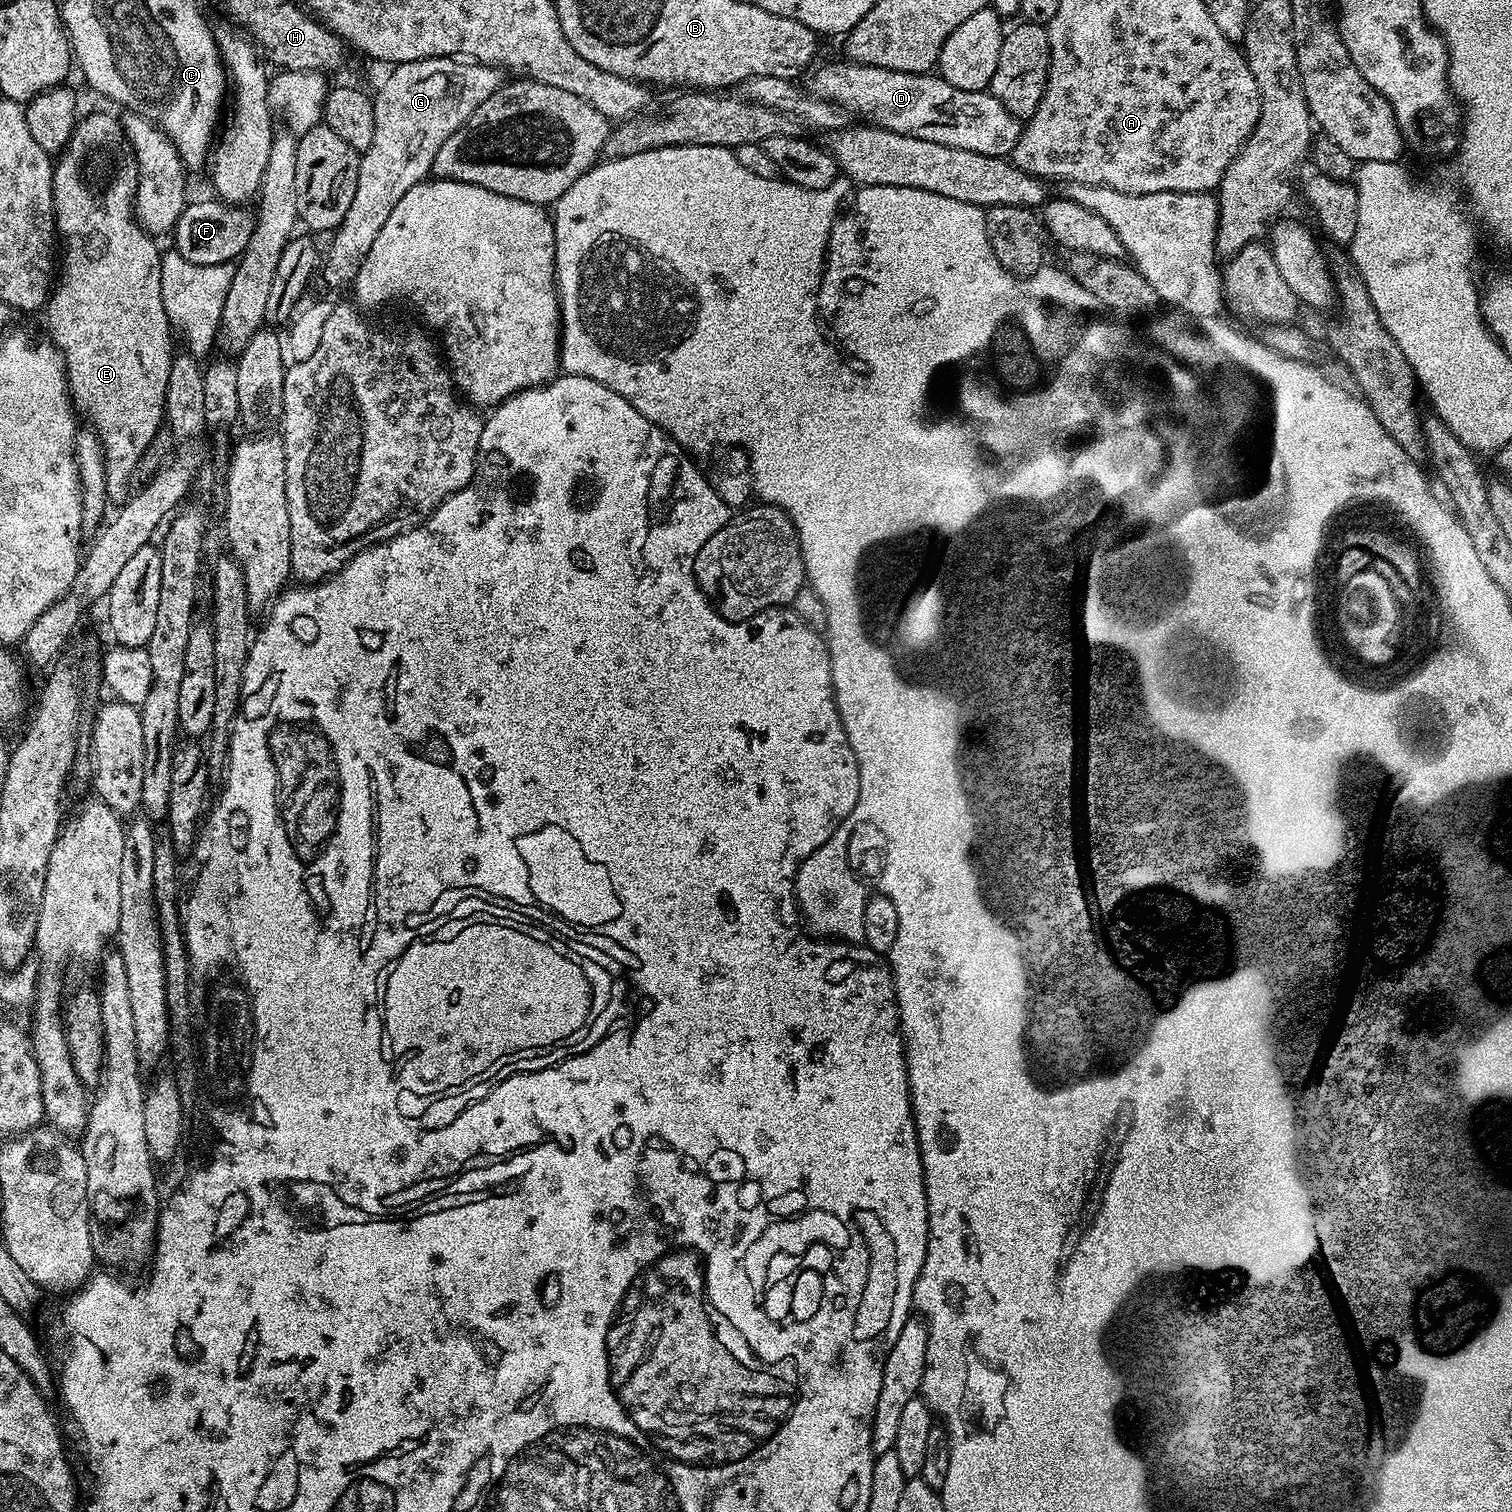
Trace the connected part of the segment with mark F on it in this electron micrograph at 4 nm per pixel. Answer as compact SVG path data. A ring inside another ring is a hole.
M219 199L200 200L197 204L185 203L182 214L174 229L174 249L186 258L186 262L198 266L214 266L218 263L235 261L246 250L250 234L256 225L253 213L248 210L237 210L233 205Z

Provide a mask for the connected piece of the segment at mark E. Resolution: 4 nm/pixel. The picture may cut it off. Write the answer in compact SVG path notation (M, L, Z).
M92 112L81 119L72 132L72 138L63 152L59 153L52 170L54 186L54 214L59 243L62 245L62 263L58 268L58 283L53 287L46 305L48 312L48 332L50 343L64 354L64 373L68 375L68 394L72 398L72 407L98 434L104 447L104 465L106 466L106 490L109 501L123 502L130 495L128 483L144 456L144 451L152 444L160 424L165 423L165 404L167 402L167 383L170 382L170 370L174 350L172 336L174 329L167 318L162 302L162 266L161 249L156 249L157 241L149 236L136 221L136 191L140 181L140 171L136 165L136 154L124 137L124 126L119 119L115 120L108 112Z

